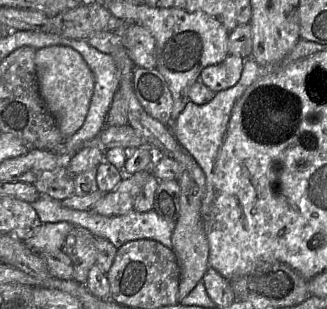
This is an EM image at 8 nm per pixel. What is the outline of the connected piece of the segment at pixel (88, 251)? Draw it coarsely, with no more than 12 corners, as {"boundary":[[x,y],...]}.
{"boundary":[[74,227],[61,251],[85,286],[96,264],[95,236]]}

